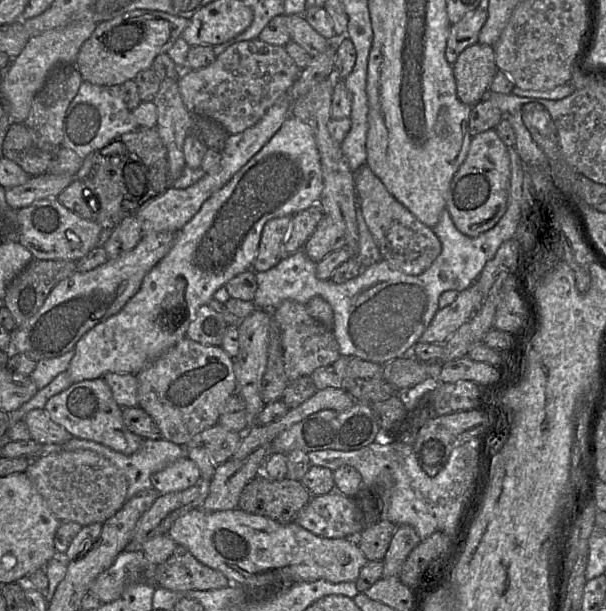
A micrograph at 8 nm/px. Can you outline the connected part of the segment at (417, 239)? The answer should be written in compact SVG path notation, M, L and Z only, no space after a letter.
M367 164L354 172L354 186L358 206L379 248L382 259L391 268L409 275L425 272L441 253L442 245L432 228L418 220L385 187Z

